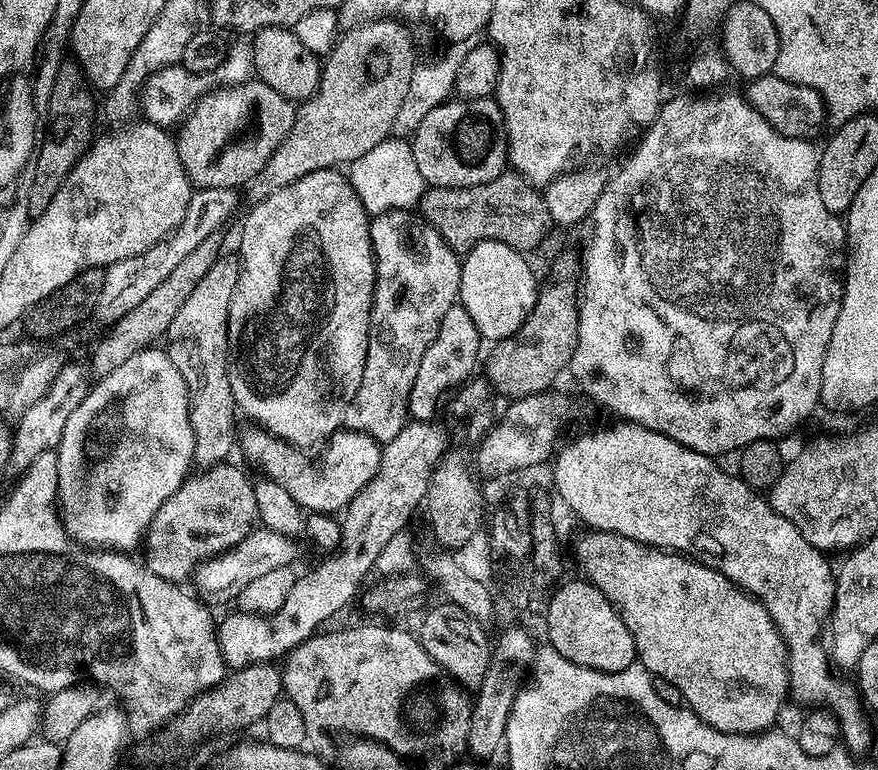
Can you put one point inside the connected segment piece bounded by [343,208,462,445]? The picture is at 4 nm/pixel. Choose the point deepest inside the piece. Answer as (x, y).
(417, 273)

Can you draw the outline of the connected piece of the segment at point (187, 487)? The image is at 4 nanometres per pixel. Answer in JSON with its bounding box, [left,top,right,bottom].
[142,463,260,582]

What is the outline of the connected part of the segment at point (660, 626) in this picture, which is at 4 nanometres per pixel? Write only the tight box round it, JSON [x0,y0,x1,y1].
[576,530,790,734]

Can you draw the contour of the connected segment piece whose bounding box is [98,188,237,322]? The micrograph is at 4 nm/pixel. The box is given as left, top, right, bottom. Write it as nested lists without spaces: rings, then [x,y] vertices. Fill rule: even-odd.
[[[230,188],[195,189],[190,198],[190,206],[186,210],[186,218],[171,235],[134,258],[126,258],[117,264],[109,264],[104,273],[99,315],[104,315],[108,322],[115,322],[130,310],[134,310],[134,306],[138,306],[138,302],[142,302],[142,298],[146,298],[146,294],[154,291],[154,286],[166,282],[168,275],[195,248],[202,246],[202,242],[206,242],[206,238],[219,233],[219,228],[231,218],[232,211],[236,208],[236,195],[237,193]]]

